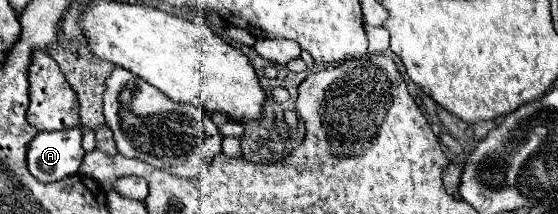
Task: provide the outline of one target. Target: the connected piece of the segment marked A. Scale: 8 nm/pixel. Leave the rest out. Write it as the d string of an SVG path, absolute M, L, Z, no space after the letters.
M79 128L39 132L27 146L27 168L39 182L55 182L77 174L83 154Z

